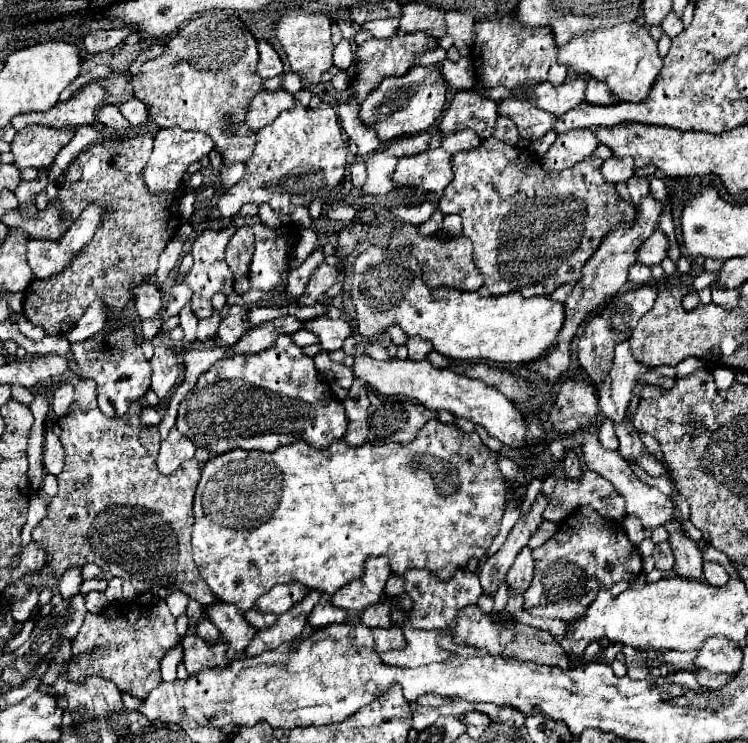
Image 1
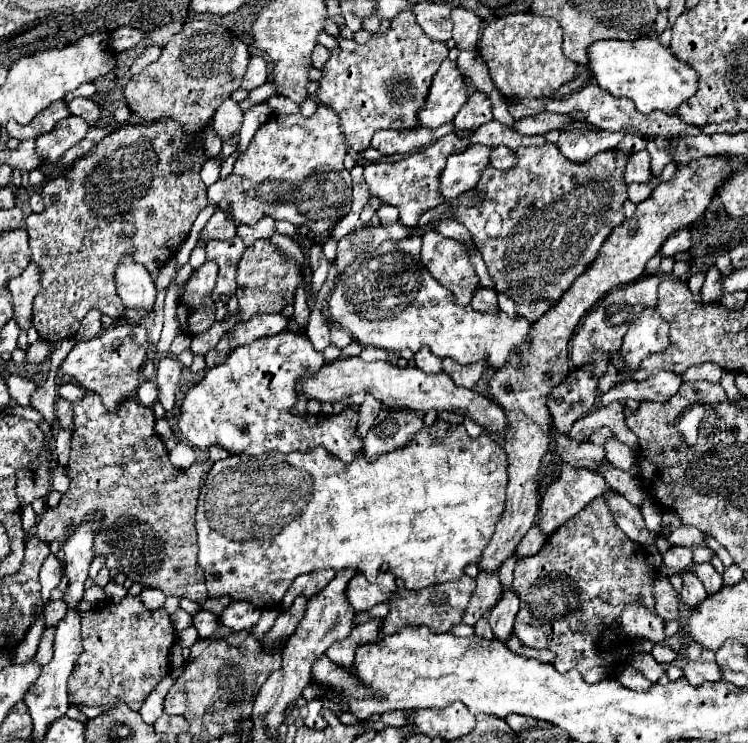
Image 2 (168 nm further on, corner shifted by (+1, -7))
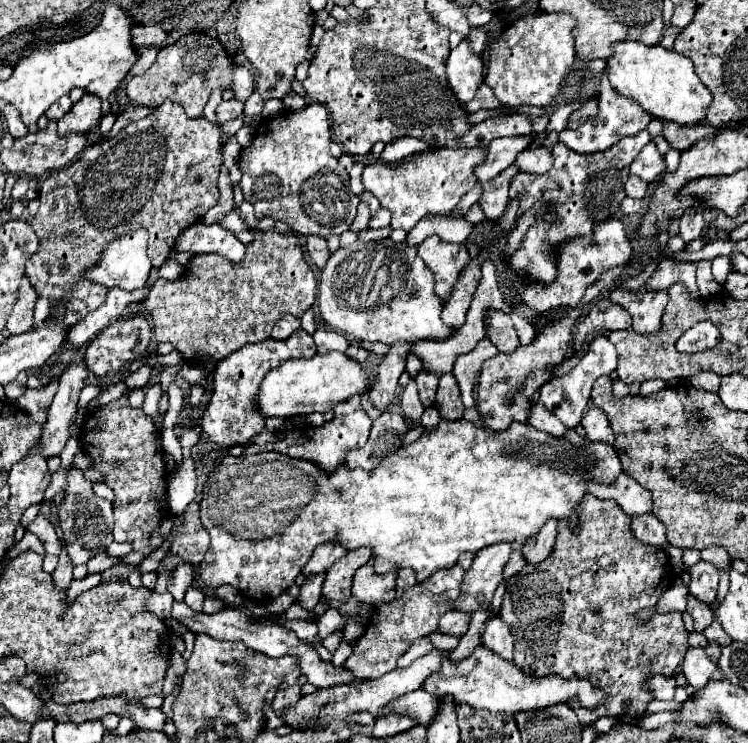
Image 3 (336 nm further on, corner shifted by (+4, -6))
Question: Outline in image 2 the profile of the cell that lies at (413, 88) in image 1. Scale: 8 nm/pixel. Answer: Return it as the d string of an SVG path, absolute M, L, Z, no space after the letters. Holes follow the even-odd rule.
M449 58L443 60L439 72L433 78L429 98L425 106L419 110L421 126L439 128L441 124L451 122L459 108L467 102L467 98L469 90L457 62L451 62Z

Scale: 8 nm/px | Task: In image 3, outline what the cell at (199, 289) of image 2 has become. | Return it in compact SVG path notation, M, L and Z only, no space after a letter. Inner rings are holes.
M256 231L254 241L246 247L246 255L238 265L230 265L226 257L218 254L196 255L182 273L182 277L178 277L176 281L158 279L150 295L142 303L138 303L138 309L144 309L144 313L150 315L154 325L154 339L158 343L168 341L184 353L188 363L200 363L200 359L206 357L214 357L214 361L220 361L246 343L258 343L268 339L276 319L286 313L302 317L304 311L312 307L314 295L316 279L304 259L300 237L294 231Z

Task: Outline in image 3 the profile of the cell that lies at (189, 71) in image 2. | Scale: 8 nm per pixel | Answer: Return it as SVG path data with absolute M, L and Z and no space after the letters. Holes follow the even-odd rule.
M192 29L184 33L176 43L162 47L154 65L144 75L130 77L130 81L126 83L126 95L132 103L142 107L158 107L164 99L172 99L186 109L188 117L202 117L208 95L216 87L230 89L232 77L234 61L226 47L216 37Z

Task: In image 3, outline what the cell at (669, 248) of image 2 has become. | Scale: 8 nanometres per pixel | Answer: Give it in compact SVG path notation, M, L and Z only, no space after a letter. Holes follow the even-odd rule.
M694 207L688 209L682 217L680 217L680 237L684 239L684 243L690 243L694 239L698 239L702 235L702 227L704 227L704 219L702 219L702 207Z

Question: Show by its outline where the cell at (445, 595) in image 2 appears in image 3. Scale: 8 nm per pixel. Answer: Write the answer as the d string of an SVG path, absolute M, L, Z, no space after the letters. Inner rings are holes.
M454 565L450 569L442 569L432 577L418 583L414 579L412 569L400 569L396 577L396 599L390 603L376 605L362 639L356 643L350 659L346 659L344 667L350 669L356 677L378 679L396 667L396 659L422 635L438 629L438 619L448 611L454 611L454 601L458 599L464 569Z

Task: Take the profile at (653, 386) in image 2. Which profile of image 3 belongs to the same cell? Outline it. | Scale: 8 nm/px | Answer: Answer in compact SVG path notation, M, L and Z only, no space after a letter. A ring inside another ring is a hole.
M592 405L588 409L588 413L582 417L582 427L586 429L586 437L590 441L602 441L602 443L614 447L614 433L610 431L608 417L596 405Z

